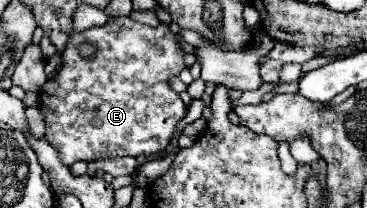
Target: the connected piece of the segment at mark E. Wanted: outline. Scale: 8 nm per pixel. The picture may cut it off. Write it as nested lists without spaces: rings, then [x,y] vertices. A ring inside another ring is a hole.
[[[130,16],[110,18],[100,28],[90,28],[86,32],[72,32],[62,52],[64,66],[54,80],[48,80],[40,92],[40,110],[46,120],[46,138],[58,148],[60,158],[66,166],[78,160],[106,160],[120,156],[138,154],[158,154],[166,150],[176,124],[186,116],[184,102],[178,92],[172,90],[170,78],[180,76],[188,66],[184,64],[184,50],[178,44],[178,36],[168,24],[158,24],[156,28],[144,26]],[[80,46],[94,46],[94,54],[82,56]]]

